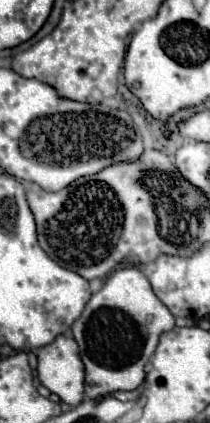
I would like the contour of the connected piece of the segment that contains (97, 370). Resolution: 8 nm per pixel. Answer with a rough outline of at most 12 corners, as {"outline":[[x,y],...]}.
{"outline":[[136,267],[72,325],[86,397],[136,389],[174,315]]}

